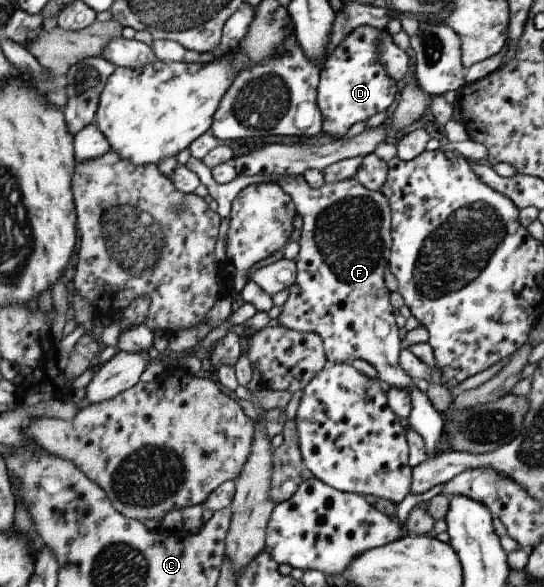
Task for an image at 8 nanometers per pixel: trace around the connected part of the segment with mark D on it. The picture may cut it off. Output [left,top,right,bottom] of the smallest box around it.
[316,25,397,140]

